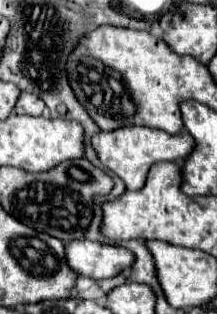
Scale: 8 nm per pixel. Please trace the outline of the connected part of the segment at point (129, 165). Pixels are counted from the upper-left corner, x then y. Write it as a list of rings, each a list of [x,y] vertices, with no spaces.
[[[123,127],[111,133],[101,131],[91,141],[93,141],[93,147],[103,167],[119,175],[125,181],[129,191],[139,191],[145,185],[151,165],[159,161],[181,161],[183,163],[195,149],[195,139],[187,131],[183,131],[181,135],[169,135],[165,131],[149,129],[149,127]]]

